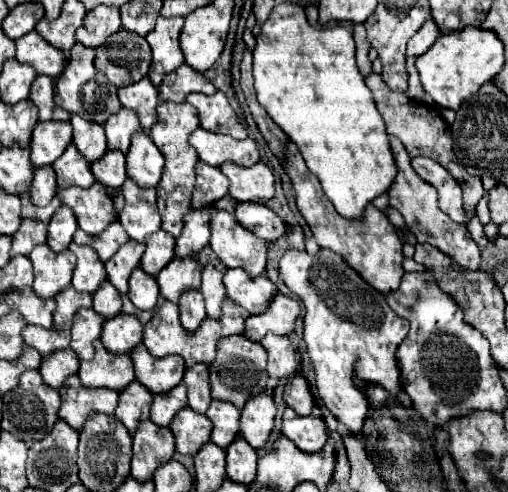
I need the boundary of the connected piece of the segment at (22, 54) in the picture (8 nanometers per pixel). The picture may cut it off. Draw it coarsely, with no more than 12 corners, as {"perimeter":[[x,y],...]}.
{"perimeter":[[32,30],[16,40],[16,60],[56,78],[68,56]]}

